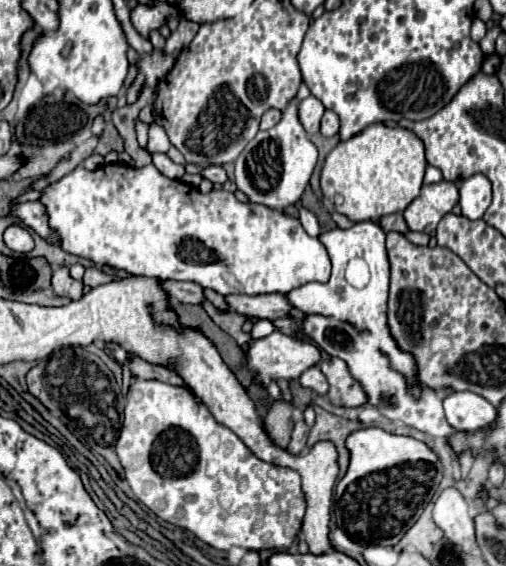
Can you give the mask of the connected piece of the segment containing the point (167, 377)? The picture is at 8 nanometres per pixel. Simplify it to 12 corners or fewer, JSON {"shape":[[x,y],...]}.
{"shape":[[127,354],[127,366],[137,378],[159,380],[187,388],[169,368]]}

